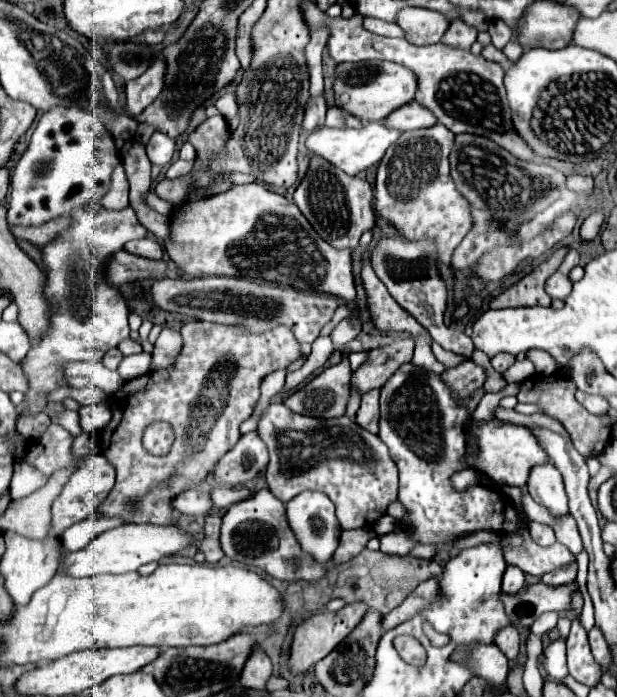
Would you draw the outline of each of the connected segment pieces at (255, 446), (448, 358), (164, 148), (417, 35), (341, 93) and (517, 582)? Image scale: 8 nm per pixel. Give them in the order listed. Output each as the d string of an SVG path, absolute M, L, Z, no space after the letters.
M246 433L240 437L234 449L230 449L220 463L216 463L210 473L216 483L224 483L228 487L246 485L256 475L260 475L268 465L266 445L258 439L258 433Z
M432 343L432 351L434 351L436 359L438 359L444 367L456 367L456 365L460 365L460 363L466 361L466 357L462 357L462 355L454 355L454 353L442 349L438 343Z
M156 131L146 145L146 151L148 151L150 163L162 167L162 165L168 165L172 161L172 155L176 151L176 141L170 139L168 135Z
M408 7L398 13L396 23L404 29L406 39L412 45L434 45L440 43L442 35L448 31L450 21L442 13L430 9Z
M360 61L360 63L342 63L336 67L334 79L336 105L362 121L384 121L398 107L414 101L416 91L418 91L416 73L400 63Z
M508 567L504 571L504 581L502 581L502 591L508 595L518 593L526 585L526 577L518 567Z

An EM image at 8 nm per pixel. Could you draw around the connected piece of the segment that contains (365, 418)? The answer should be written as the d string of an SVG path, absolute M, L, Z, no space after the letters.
M378 389L370 391L370 395L362 395L362 403L360 403L360 409L356 413L356 423L374 435L378 435L378 423L380 423L378 397L380 397Z

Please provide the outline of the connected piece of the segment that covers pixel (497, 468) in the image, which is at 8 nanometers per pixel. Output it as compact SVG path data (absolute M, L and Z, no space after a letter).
M492 419L486 423L472 423L468 427L468 437L474 437L478 441L480 451L478 451L478 455L466 453L466 463L470 467L480 469L490 479L494 479L496 483L526 487L532 467L548 463L548 455L542 447L540 439L524 425L514 425L514 423L500 421L500 419Z

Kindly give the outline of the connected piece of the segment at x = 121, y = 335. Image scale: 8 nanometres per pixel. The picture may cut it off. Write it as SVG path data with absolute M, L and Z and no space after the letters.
M88 205L82 207L82 211L74 213L74 225L70 231L62 233L58 239L42 247L42 259L44 259L44 273L48 277L48 285L44 289L46 299L52 303L52 321L48 333L38 341L32 343L32 349L28 351L26 359L22 361L24 375L28 377L28 391L24 393L24 403L20 405L20 415L38 415L44 411L48 403L48 393L60 387L64 379L64 365L70 361L100 361L104 353L110 347L116 347L120 341L128 339L130 329L128 329L128 311L126 303L122 303L122 297L114 287L102 279L102 263L106 259L124 247L130 239L142 239L148 235L148 231L138 223L134 209L126 207L122 211L108 211L102 205Z

